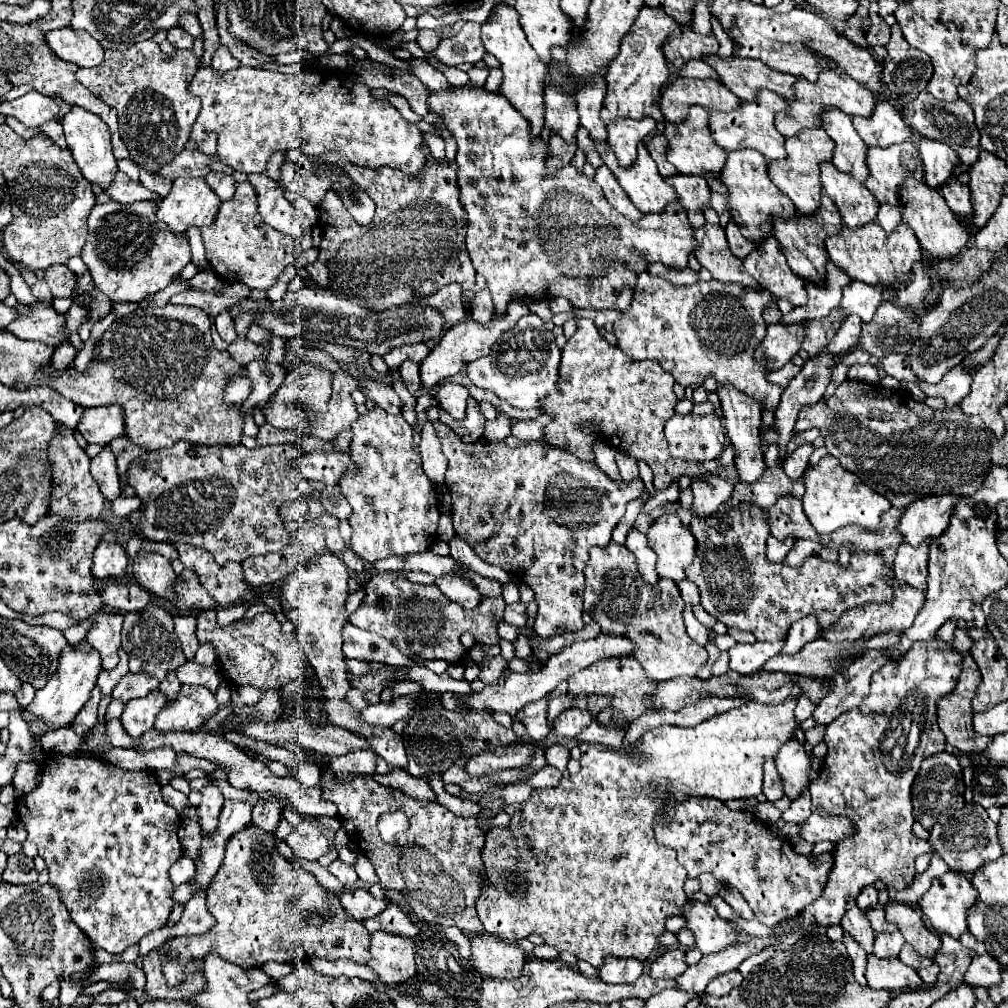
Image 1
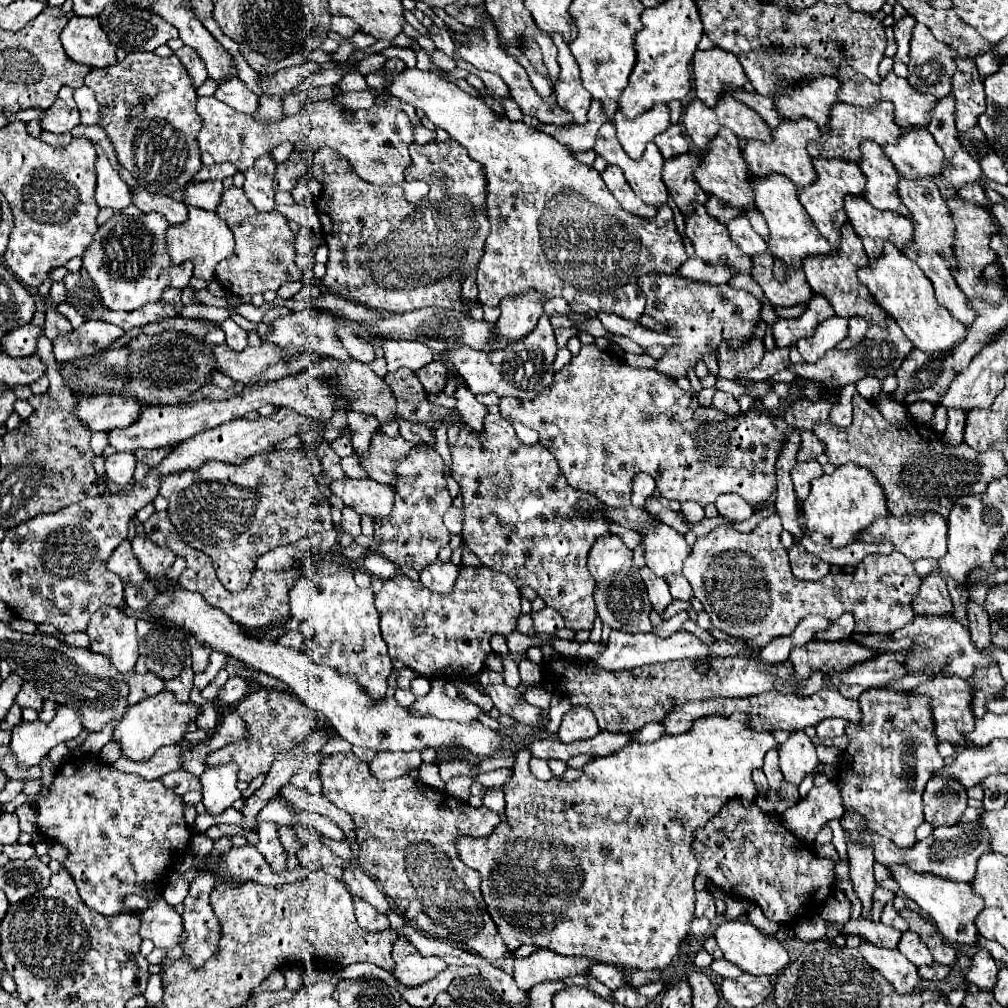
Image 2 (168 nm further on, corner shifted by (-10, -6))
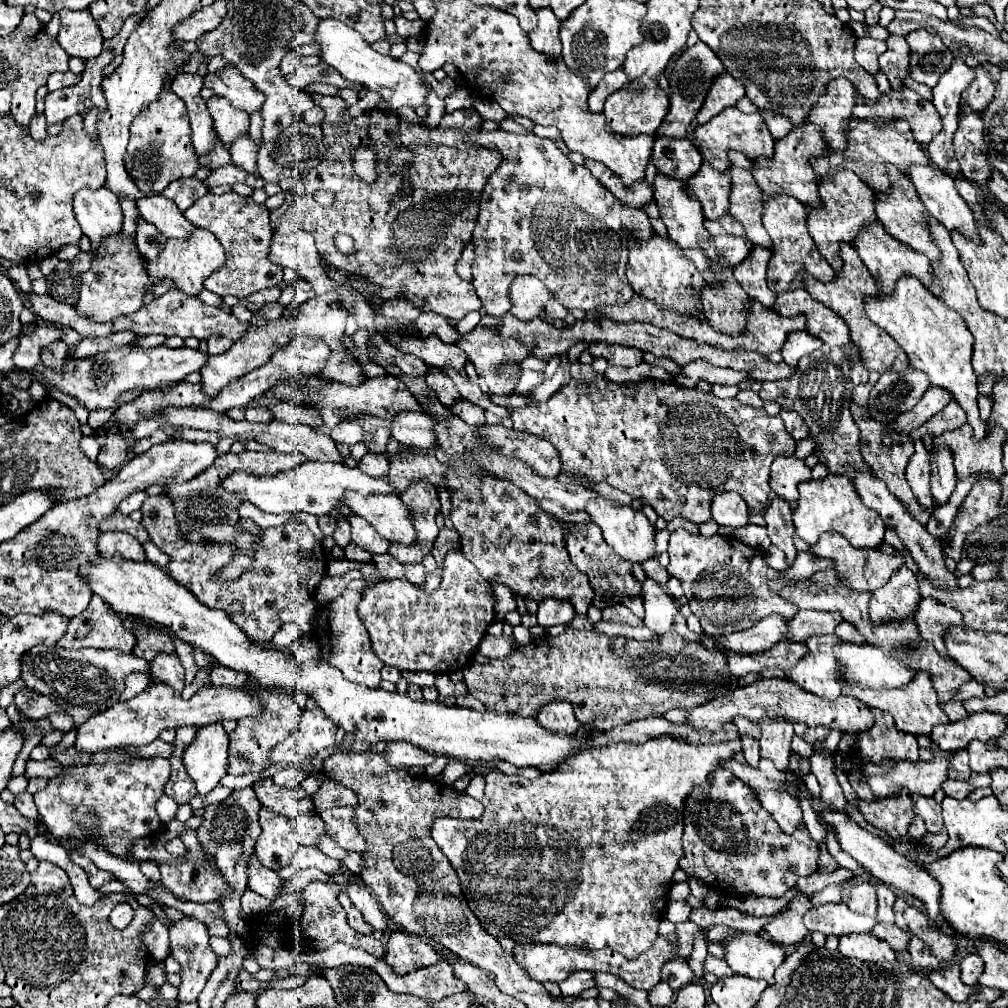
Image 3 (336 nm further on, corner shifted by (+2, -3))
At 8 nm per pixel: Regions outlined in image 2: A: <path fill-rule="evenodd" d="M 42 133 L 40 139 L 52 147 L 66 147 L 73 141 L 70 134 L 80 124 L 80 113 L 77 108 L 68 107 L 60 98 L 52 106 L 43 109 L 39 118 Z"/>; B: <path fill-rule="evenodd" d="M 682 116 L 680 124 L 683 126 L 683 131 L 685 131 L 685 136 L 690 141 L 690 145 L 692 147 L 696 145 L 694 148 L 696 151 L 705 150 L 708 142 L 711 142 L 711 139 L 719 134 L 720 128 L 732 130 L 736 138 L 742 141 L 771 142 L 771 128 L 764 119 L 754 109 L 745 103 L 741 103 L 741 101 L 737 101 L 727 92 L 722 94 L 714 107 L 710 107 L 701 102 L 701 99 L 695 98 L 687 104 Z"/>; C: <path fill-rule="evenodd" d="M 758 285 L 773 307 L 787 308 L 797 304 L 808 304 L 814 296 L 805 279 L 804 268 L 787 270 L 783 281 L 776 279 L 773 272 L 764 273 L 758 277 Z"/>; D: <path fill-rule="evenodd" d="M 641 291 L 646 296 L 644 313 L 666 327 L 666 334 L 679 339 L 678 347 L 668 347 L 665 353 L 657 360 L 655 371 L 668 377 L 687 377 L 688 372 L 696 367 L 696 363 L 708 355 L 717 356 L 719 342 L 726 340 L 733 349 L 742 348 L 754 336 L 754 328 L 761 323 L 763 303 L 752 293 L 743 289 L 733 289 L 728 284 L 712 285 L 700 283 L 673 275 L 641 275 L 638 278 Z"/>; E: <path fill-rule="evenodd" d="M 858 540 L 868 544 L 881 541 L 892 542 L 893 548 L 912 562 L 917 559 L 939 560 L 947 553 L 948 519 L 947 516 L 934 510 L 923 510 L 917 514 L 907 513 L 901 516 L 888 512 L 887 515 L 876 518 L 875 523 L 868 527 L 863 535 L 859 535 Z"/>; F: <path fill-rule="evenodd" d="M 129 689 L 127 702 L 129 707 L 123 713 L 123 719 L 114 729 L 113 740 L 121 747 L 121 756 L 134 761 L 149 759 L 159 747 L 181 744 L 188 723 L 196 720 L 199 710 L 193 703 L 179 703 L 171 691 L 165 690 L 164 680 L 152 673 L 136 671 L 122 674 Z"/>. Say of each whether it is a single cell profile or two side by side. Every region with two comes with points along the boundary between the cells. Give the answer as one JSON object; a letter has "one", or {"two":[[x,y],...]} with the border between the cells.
{"A":{"two":[[42,131],[56,133],[69,132]]},"B":"one","C":"one","D":"one","E":"one","F":{"two":[[164,690],[151,696],[146,696],[138,702],[129,705]]}}

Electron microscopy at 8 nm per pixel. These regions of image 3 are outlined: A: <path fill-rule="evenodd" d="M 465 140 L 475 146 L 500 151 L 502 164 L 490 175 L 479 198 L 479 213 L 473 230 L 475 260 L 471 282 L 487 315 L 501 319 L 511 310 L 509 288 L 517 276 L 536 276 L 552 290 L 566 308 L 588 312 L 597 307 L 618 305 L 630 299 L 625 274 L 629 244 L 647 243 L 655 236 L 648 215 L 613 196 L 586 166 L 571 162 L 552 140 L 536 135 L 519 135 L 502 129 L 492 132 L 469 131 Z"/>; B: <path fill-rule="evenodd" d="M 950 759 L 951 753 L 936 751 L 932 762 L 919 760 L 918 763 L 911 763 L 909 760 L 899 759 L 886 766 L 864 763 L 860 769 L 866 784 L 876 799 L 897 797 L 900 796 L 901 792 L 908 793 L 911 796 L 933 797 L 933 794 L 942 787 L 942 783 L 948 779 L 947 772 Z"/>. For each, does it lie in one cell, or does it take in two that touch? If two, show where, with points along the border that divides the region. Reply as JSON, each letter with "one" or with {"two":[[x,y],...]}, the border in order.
{"A":"one","B":"one"}

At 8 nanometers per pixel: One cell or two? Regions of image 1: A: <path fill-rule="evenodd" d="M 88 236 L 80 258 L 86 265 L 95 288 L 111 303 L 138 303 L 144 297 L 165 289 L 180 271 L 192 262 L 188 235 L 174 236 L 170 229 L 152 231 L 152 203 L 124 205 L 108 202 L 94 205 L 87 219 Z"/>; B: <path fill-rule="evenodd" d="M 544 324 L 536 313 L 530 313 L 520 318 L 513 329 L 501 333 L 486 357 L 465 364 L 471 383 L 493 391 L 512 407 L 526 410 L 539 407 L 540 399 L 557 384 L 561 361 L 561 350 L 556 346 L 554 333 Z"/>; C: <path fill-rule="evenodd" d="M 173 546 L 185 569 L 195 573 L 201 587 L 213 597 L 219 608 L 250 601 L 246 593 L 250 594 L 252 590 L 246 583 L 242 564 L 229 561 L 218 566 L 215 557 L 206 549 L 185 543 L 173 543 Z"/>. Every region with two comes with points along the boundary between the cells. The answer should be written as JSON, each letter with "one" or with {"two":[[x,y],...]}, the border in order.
{"A":"one","B":"one","C":"one"}

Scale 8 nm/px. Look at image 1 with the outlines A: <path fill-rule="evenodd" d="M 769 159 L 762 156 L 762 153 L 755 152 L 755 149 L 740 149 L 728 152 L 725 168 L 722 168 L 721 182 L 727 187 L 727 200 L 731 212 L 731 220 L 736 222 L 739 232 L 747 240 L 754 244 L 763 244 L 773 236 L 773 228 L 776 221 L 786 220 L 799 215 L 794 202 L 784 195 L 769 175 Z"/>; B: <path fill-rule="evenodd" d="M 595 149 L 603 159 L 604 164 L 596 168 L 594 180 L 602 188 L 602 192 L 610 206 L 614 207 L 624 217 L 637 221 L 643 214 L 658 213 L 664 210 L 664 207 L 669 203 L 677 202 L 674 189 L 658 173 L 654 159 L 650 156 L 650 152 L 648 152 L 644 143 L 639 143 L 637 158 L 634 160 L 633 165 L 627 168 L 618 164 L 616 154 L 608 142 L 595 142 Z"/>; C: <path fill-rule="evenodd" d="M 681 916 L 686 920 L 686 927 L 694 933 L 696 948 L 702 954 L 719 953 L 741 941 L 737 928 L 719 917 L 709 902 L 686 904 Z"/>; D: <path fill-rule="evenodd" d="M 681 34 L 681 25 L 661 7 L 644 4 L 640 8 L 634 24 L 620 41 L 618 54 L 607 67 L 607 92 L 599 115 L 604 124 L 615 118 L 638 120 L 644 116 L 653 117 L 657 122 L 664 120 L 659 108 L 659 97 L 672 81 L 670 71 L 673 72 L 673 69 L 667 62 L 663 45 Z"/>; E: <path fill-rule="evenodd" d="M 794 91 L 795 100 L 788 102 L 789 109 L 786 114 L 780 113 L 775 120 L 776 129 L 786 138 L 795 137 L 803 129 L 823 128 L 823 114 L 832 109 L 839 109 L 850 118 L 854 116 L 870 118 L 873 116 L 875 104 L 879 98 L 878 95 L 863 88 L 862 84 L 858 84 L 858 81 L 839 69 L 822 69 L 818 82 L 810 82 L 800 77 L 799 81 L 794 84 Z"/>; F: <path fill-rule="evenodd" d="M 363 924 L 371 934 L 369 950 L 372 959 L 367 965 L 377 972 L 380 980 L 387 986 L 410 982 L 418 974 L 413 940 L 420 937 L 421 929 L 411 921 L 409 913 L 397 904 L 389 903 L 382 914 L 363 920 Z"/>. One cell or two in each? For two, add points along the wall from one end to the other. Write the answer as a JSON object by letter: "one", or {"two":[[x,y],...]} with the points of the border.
{"A":"one","B":{"two":[[605,163],[605,166],[615,176],[623,191],[643,213]]},"C":"one","D":"one","E":"one","F":{"two":[[371,934],[376,930],[382,930],[412,940]]}}

